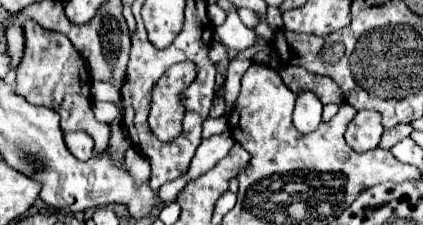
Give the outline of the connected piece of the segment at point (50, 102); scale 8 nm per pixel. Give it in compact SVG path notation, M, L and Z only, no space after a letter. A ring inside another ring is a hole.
M27 19L23 23L25 31L25 57L21 65L17 67L17 91L23 95L31 105L37 107L49 107L55 109L61 117L61 129L63 133L69 131L85 131L95 141L95 151L103 151L109 145L109 125L99 123L91 109L91 81L87 73L87 65L81 57L81 53L71 45L71 41L65 35L59 35L55 31L43 29L33 19Z

